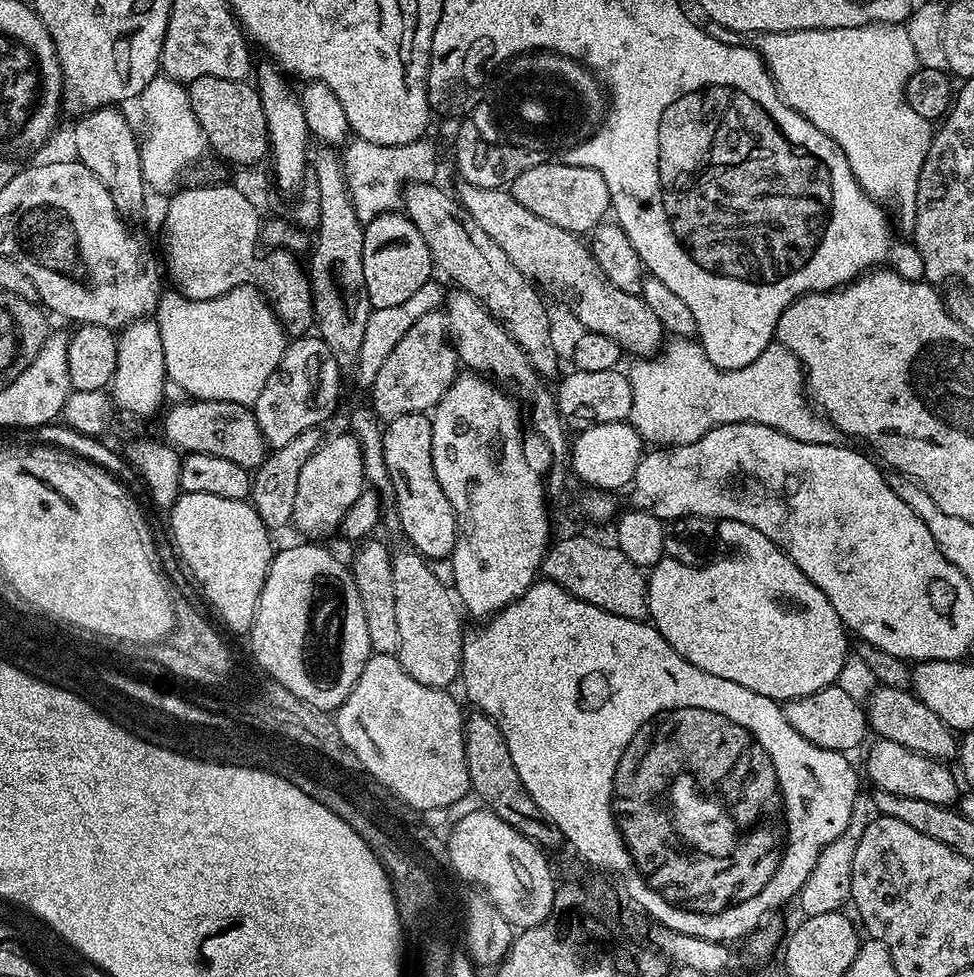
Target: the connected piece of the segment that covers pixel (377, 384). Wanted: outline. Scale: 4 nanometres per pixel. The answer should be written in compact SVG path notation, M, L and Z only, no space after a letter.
M440 310L425 314L402 334L398 346L382 362L370 389L370 407L384 422L415 412L427 413L444 397L457 375L458 357L448 334L447 315Z

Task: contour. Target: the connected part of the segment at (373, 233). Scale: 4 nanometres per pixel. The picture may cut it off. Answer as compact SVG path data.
M396 210L384 212L364 224L362 270L366 274L366 294L373 308L398 306L398 302L406 302L418 286L434 276L432 255L426 242L422 242L422 234L418 234L414 222L410 222L407 215Z

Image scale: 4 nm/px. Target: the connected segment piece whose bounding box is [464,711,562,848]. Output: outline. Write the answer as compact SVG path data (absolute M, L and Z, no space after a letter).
M473 711L464 721L464 745L466 746L466 760L469 785L480 796L483 804L489 811L506 821L508 825L518 829L524 837L528 837L541 847L561 843L560 833L553 828L543 817L530 812L526 813L526 806L532 804L529 792L522 785L522 778L514 767L514 760L510 755L510 748L492 721L491 716L482 712Z

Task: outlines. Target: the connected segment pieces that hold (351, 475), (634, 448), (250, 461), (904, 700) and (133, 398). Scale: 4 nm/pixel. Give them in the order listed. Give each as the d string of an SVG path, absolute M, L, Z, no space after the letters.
M345 434L345 436L332 436L321 443L320 449L315 452L310 459L302 466L302 474L298 474L298 491L294 497L294 514L292 524L300 532L309 532L309 537L328 536L339 529L342 518L350 506L354 506L354 501L358 494L366 490L364 471L362 470L362 450L358 446L355 436Z
M602 422L590 425L589 428L579 429L575 436L570 444L570 461L572 460L572 468L576 471L577 478L585 480L589 484L587 486L589 489L613 490L612 488L624 488L627 484L629 487L635 481L640 459L646 455L646 441L640 437L638 430L631 422Z
M195 398L187 402L189 404L176 404L172 409L169 407L163 413L162 436L167 443L184 454L214 454L218 458L230 458L230 462L238 462L238 466L249 470L260 467L266 455L266 445L262 430L258 430L255 411L249 405Z
M877 686L868 695L866 701L866 719L869 729L882 740L898 742L898 746L906 746L908 750L914 750L923 756L929 756L931 760L951 761L958 752L958 736L951 728L930 710L909 689L894 689Z
M152 318L133 320L118 332L118 366L110 385L110 399L119 411L121 408L132 416L152 416L165 407L164 384L166 358L162 350L160 327Z

